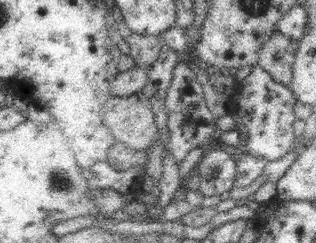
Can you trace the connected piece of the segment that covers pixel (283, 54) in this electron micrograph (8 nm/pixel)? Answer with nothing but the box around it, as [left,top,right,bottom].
[257,31,298,85]

